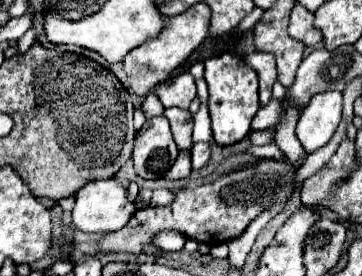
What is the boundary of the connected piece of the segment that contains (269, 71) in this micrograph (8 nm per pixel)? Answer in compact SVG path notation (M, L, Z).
M254 52L246 56L246 62L254 66L260 76L260 106L266 106L272 98L272 86L276 82L276 58L274 54Z

